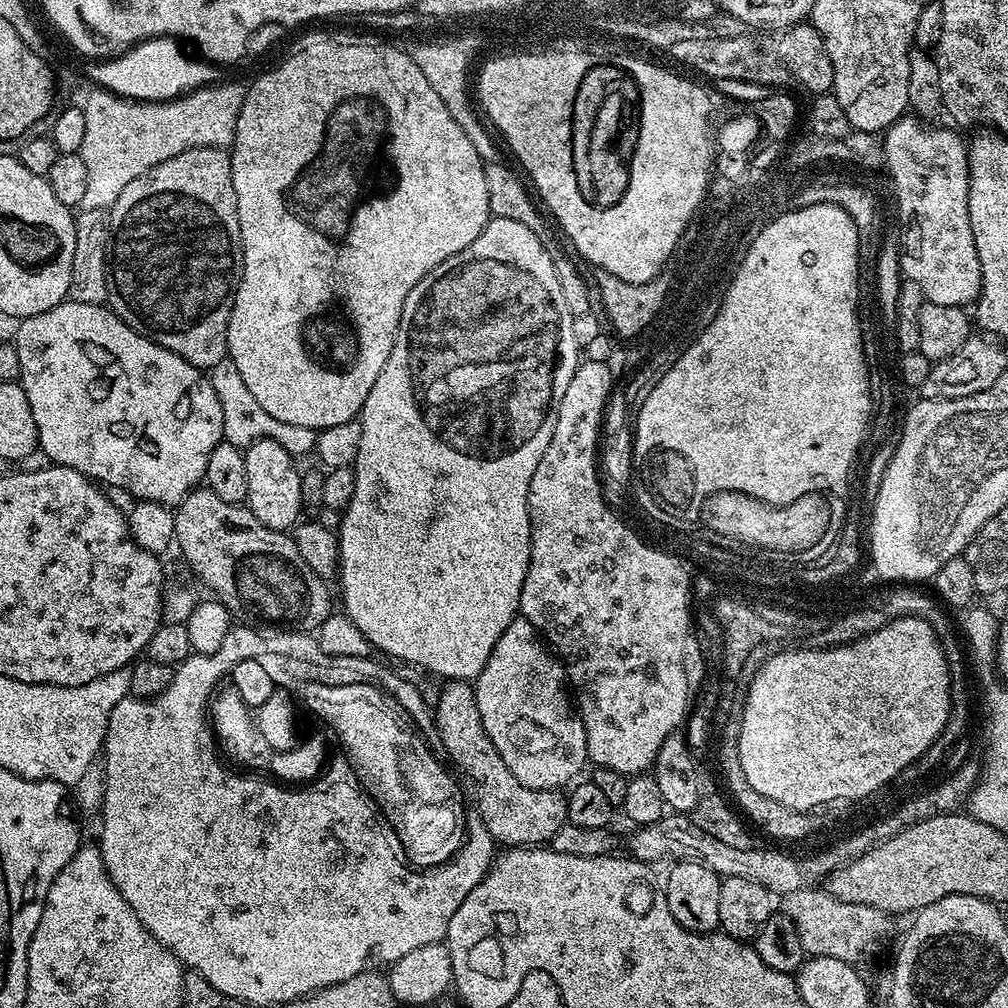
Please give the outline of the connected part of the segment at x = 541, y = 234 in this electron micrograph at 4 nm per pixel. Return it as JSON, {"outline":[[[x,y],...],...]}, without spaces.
{"outline":[[[488,162],[484,166],[484,177],[486,178],[486,198],[488,199],[488,210],[493,217],[501,216],[502,218],[514,218],[514,222],[522,222],[522,226],[526,226],[526,230],[530,230],[542,242],[542,246],[546,246],[546,250],[550,254],[550,262],[554,262],[554,270],[558,274],[558,282],[562,286],[562,294],[566,298],[566,306],[573,317],[586,314],[593,311],[594,304],[588,301],[588,286],[583,278],[576,273],[574,265],[568,261],[568,256],[562,249],[556,245],[556,240],[552,237],[552,232],[548,229],[549,221],[540,217],[541,209],[532,205],[532,200],[528,197],[529,189],[526,187],[525,181],[522,179],[521,173],[515,167],[507,168],[504,164],[496,164],[497,162]]]}

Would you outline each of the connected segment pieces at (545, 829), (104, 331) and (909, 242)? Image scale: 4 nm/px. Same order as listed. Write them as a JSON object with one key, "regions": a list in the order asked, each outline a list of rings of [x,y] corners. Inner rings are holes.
{"regions":[[[[448,682],[443,685],[445,688],[441,690],[440,697],[434,700],[434,727],[440,731],[440,740],[448,747],[448,752],[461,764],[462,767],[468,768],[468,776],[476,783],[476,804],[474,811],[481,816],[481,822],[485,824],[486,830],[492,835],[495,843],[500,846],[544,846],[547,845],[555,836],[555,832],[562,827],[568,818],[568,801],[559,791],[550,788],[523,788],[518,782],[518,778],[514,778],[514,774],[510,774],[510,770],[506,766],[506,762],[502,762],[502,758],[498,754],[498,750],[494,750],[494,742],[490,742],[490,738],[484,733],[482,726],[482,718],[478,714],[478,702],[476,701],[476,693],[473,685],[468,682]]],[[[66,299],[42,314],[23,317],[17,324],[20,325],[16,328],[14,343],[20,363],[18,383],[24,388],[26,398],[30,402],[30,410],[34,414],[34,422],[38,426],[40,439],[38,448],[45,452],[52,464],[60,464],[63,468],[73,468],[83,472],[93,482],[103,482],[113,488],[125,488],[136,500],[153,500],[169,506],[179,504],[186,493],[204,480],[206,462],[210,460],[210,450],[214,450],[214,446],[218,446],[224,440],[224,427],[218,394],[214,394],[211,379],[201,369],[186,362],[178,354],[166,350],[155,340],[148,339],[143,332],[137,332],[104,304],[87,304]]],[[[905,114],[899,120],[895,120],[891,126],[886,129],[884,139],[886,171],[892,175],[892,184],[896,187],[896,204],[900,207],[900,268],[903,279],[910,282],[918,282],[925,301],[938,306],[965,306],[975,305],[980,296],[980,287],[982,286],[982,270],[978,262],[978,250],[974,246],[974,230],[970,226],[970,206],[968,205],[968,191],[970,182],[968,181],[968,144],[959,136],[959,131],[951,132],[948,128],[931,128],[931,123],[925,122],[921,117],[915,114]]]]}

